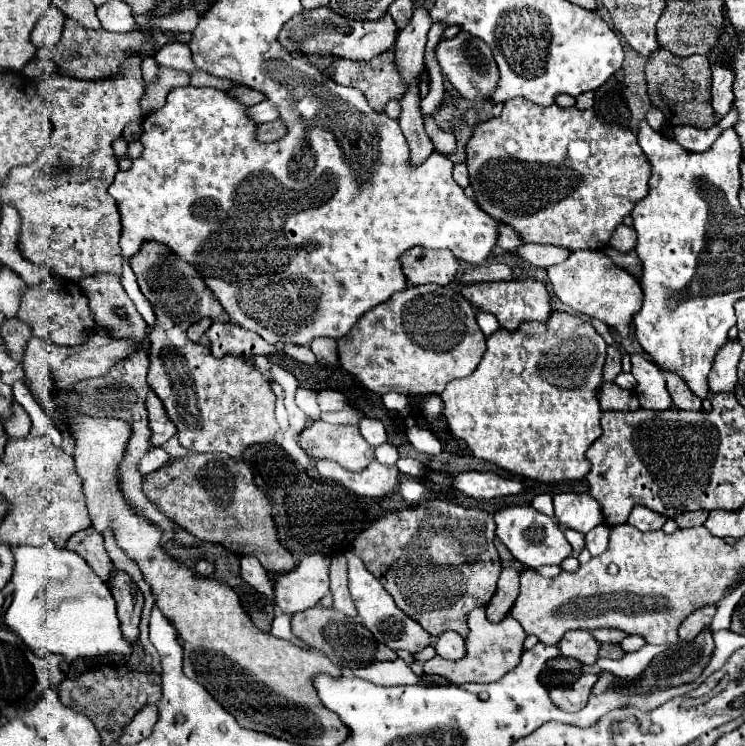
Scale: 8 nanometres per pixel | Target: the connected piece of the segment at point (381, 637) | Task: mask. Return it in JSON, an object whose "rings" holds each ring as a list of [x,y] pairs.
{"rings":[[[346,552],[344,555],[348,566],[348,587],[350,587],[352,599],[356,603],[358,615],[362,619],[362,625],[366,629],[370,629],[374,633],[374,637],[378,637],[378,641],[382,641],[384,645],[388,645],[392,651],[398,651],[398,649],[406,649],[410,653],[422,651],[430,643],[430,635],[414,619],[410,619],[404,611],[400,611],[396,607],[392,595],[364,567],[364,563],[360,558],[356,557],[352,552]]]}

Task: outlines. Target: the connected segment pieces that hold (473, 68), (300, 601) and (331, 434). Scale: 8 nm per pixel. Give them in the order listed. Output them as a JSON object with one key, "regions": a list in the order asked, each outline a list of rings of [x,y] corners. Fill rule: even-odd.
{"regions":[[[[458,33],[456,37],[442,39],[436,47],[436,59],[444,75],[452,83],[452,87],[460,93],[460,97],[472,101],[472,99],[488,99],[492,95],[498,81],[498,69],[490,47],[480,37],[474,37],[470,33]]],[[[306,554],[290,573],[276,575],[276,605],[292,615],[314,607],[330,591],[330,557]]],[[[316,419],[300,433],[300,445],[312,459],[330,459],[348,471],[362,471],[374,461],[374,447],[354,425],[330,425]]]]}

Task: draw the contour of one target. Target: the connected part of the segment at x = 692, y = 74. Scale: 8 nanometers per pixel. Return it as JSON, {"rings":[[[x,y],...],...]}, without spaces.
{"rings":[[[658,49],[648,57],[646,81],[648,81],[650,101],[664,113],[668,125],[692,125],[698,129],[710,129],[716,125],[712,95],[710,95],[712,69],[706,55],[676,57],[666,49]]]}

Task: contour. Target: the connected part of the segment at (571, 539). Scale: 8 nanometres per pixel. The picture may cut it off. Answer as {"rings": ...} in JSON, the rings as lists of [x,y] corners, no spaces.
{"rings":[[[564,529],[564,535],[566,535],[568,543],[574,545],[574,555],[578,555],[578,553],[586,547],[586,541],[584,541],[586,535],[582,535],[582,533],[578,533],[578,531],[572,531],[572,529]]]}

